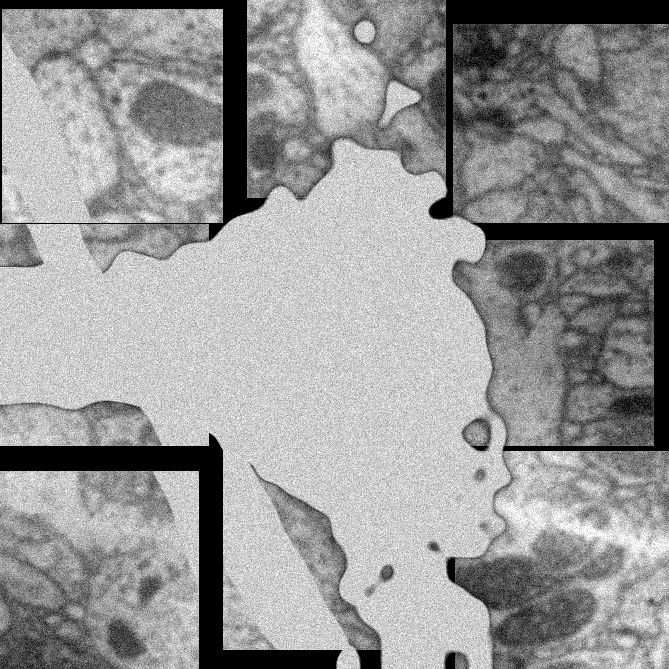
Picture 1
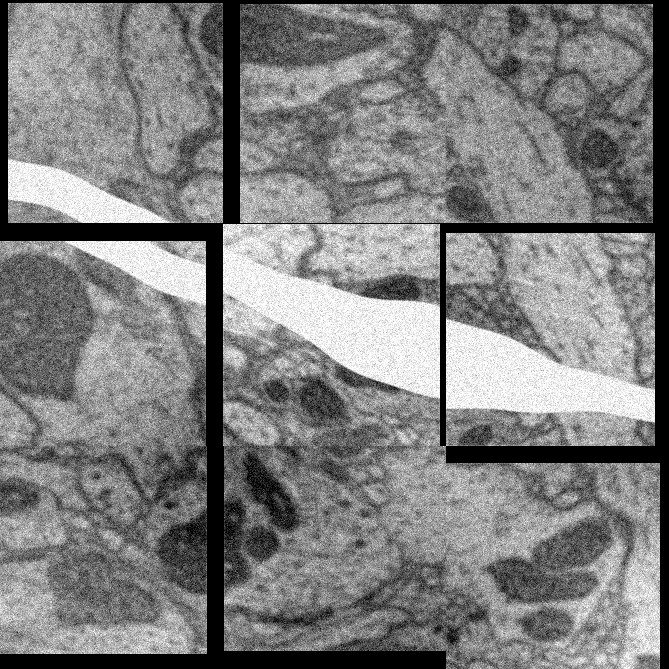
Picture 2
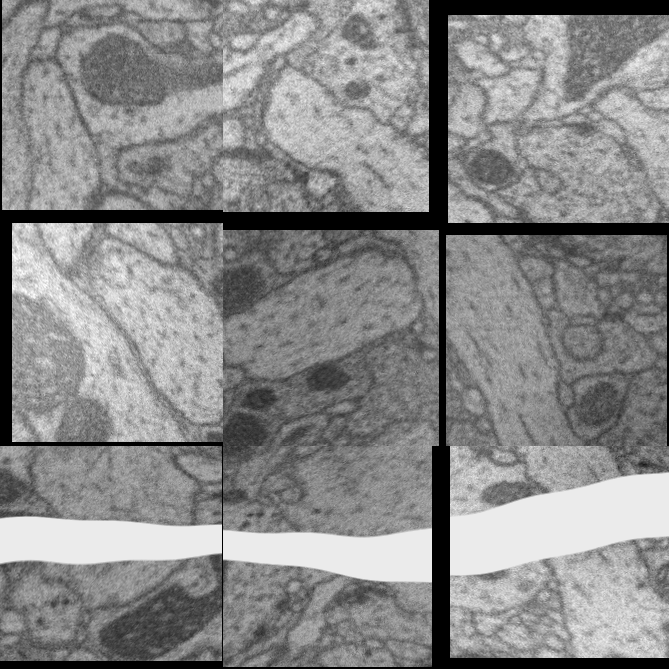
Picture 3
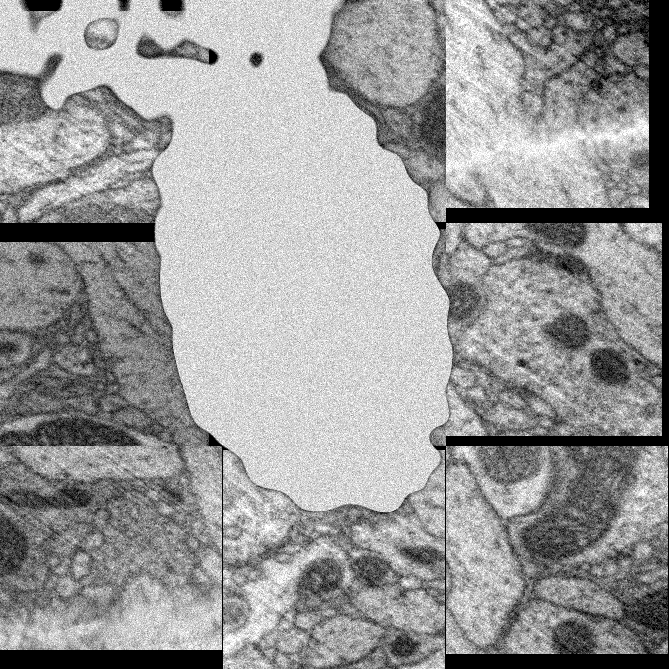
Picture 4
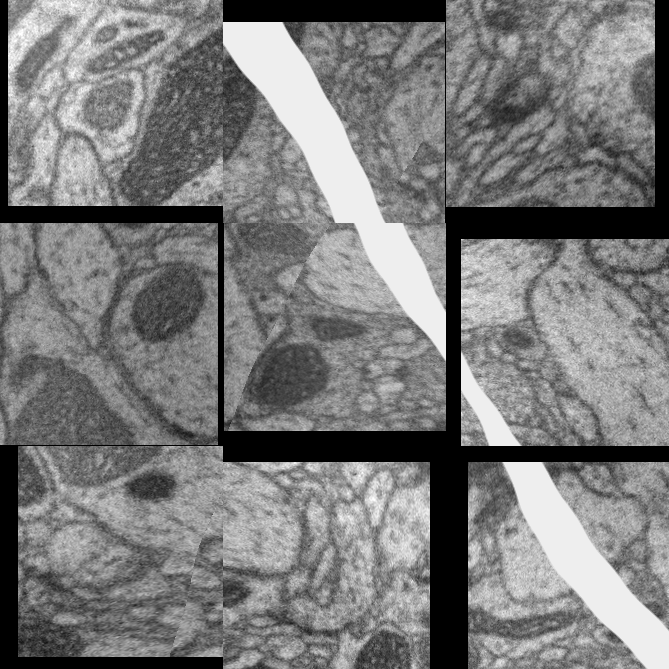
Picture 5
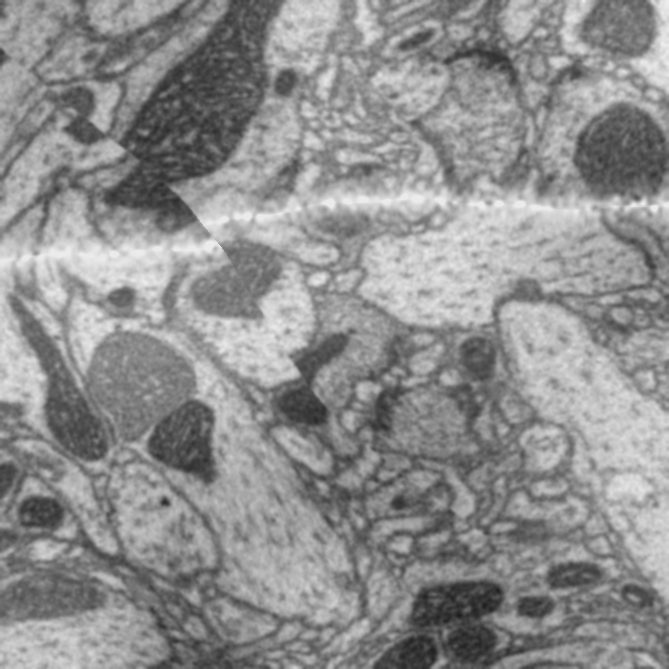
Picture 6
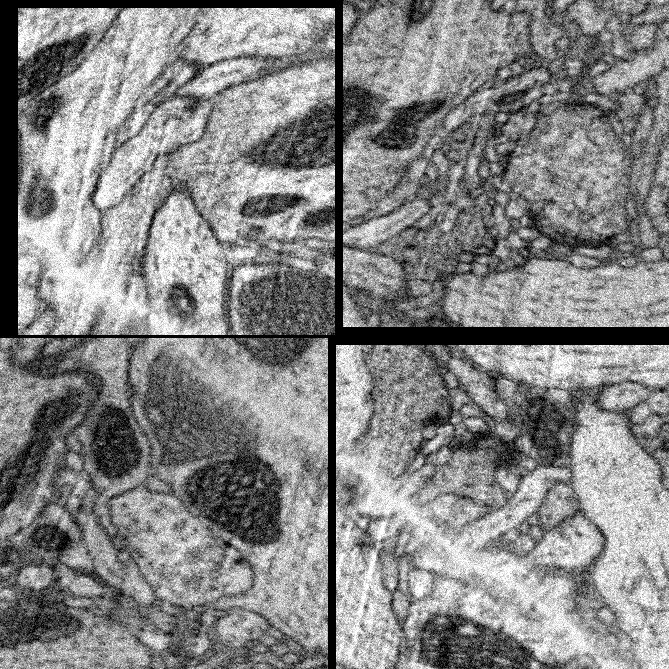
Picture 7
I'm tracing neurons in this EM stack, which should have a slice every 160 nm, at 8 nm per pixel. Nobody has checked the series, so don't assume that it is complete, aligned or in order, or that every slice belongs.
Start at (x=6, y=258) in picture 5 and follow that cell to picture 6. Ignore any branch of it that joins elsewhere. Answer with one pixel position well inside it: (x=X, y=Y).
(x=52, y=290)

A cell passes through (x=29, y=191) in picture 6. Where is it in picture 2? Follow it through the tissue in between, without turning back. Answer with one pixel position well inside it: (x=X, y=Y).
(x=272, y=51)

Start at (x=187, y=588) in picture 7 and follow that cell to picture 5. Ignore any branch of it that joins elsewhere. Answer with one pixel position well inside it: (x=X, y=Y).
(x=78, y=548)

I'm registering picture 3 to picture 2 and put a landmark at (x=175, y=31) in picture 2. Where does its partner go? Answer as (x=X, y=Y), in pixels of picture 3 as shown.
(x=62, y=73)

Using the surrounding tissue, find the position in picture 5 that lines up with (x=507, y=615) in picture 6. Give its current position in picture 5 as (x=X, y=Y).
(x=499, y=634)

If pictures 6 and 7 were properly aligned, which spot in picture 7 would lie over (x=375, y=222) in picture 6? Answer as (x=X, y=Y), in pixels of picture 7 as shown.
(x=427, y=243)

